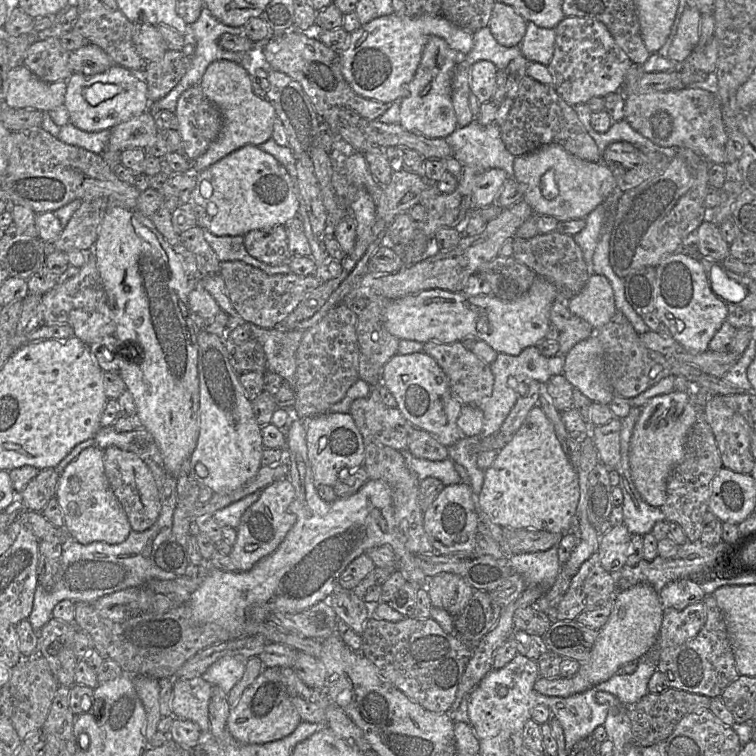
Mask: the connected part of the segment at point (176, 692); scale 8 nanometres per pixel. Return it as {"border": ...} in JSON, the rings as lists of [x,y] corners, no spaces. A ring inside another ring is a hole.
{"border":[[[201,677],[174,680],[170,709],[175,719],[195,723],[201,734],[209,733],[208,709],[211,685]]]}

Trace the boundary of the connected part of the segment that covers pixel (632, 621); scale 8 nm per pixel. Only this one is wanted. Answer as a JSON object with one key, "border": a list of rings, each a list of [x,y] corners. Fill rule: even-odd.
{"border":[[[638,583],[618,590],[613,597],[613,607],[608,620],[598,631],[590,656],[581,663],[578,672],[569,678],[539,677],[534,684],[534,690],[545,696],[568,697],[608,680],[622,666],[638,661],[653,647],[660,632],[663,610],[658,592],[649,584]]]}

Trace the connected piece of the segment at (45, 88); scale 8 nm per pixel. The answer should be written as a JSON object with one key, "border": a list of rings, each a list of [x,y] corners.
{"border":[[[21,65],[8,72],[8,91],[4,103],[12,108],[49,112],[64,104],[65,92],[66,81],[41,81]]]}

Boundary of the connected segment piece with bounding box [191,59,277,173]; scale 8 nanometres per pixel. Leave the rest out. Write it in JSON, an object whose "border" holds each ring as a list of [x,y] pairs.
{"border":[[[216,60],[207,67],[199,85],[206,97],[219,107],[223,125],[217,139],[205,153],[191,161],[194,173],[203,171],[245,145],[259,146],[272,138],[273,123],[277,117],[275,108],[266,98],[253,92],[250,74],[243,66],[230,60]]]}

